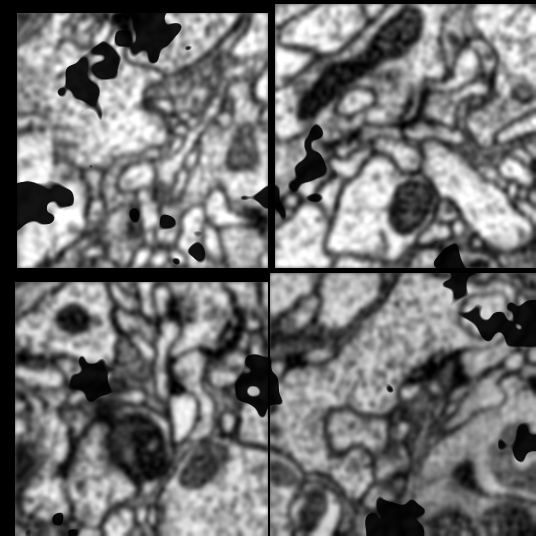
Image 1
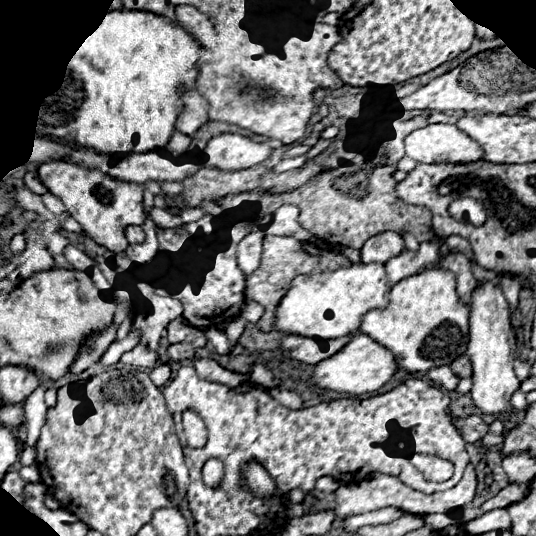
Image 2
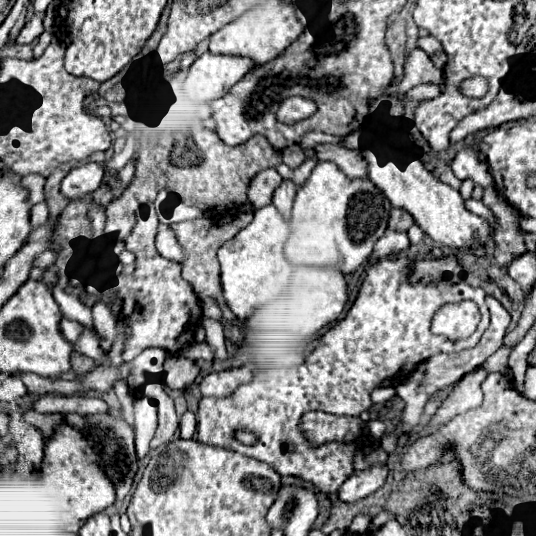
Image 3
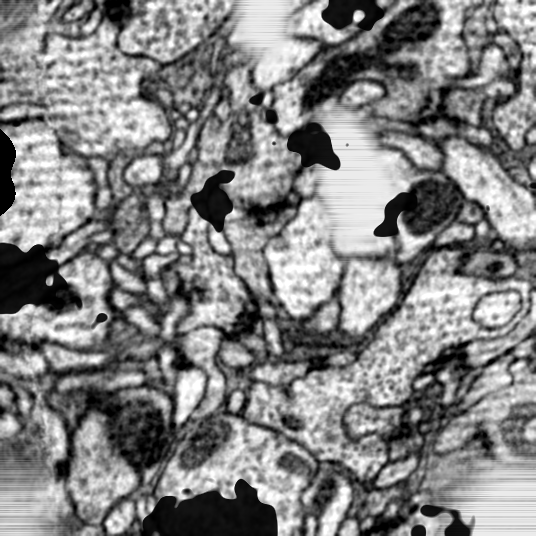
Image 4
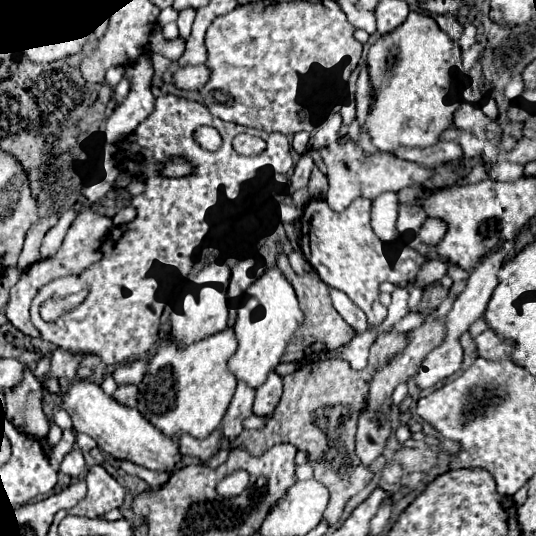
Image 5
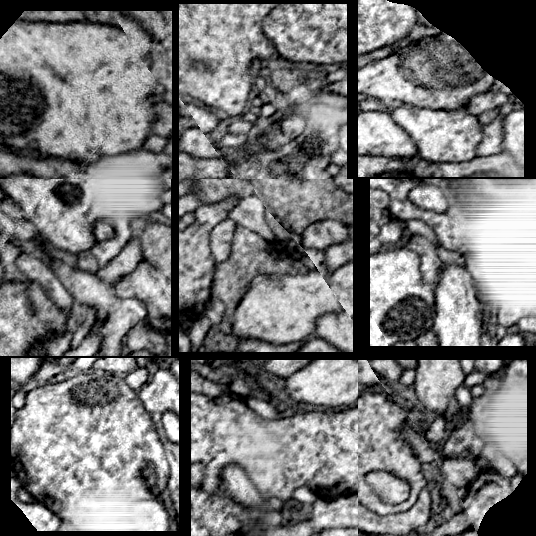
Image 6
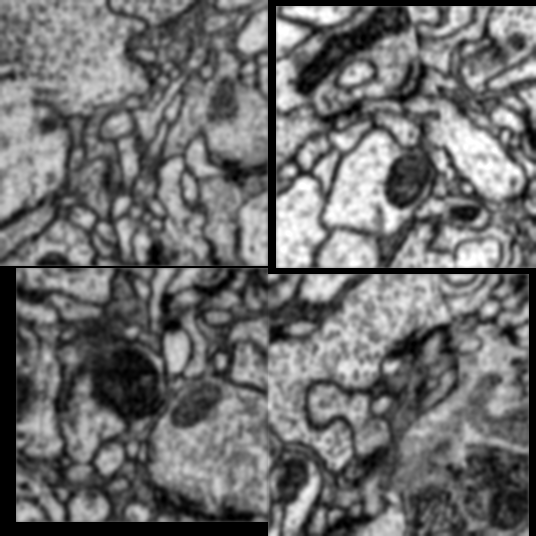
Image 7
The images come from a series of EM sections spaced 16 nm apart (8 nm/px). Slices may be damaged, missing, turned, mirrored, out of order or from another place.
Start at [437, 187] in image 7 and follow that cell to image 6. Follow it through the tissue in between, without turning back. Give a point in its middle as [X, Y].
[429, 341]

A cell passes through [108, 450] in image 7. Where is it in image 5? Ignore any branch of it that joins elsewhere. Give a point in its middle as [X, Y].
[389, 11]

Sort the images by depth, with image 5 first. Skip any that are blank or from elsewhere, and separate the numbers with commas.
5, 2, 6, 3, 4, 1, 7

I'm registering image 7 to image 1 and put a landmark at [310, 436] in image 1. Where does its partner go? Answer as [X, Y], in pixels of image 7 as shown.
[291, 408]

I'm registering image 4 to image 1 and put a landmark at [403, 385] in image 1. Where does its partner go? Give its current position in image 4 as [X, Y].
[416, 378]

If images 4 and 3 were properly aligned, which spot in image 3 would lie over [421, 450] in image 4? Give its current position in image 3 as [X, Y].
[386, 465]

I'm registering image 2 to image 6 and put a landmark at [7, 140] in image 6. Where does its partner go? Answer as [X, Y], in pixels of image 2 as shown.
[48, 129]

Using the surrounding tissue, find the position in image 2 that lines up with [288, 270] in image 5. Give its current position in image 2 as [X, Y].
[270, 314]

